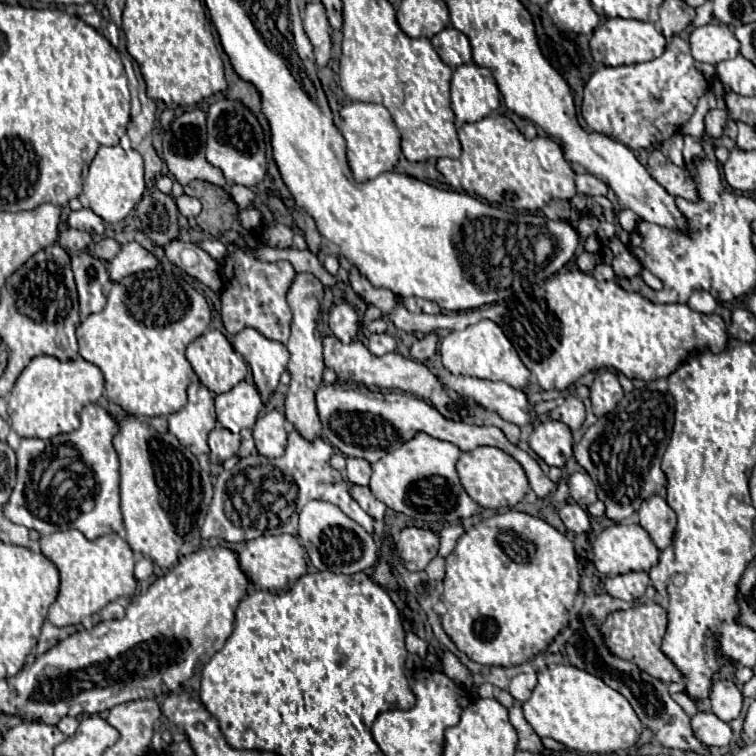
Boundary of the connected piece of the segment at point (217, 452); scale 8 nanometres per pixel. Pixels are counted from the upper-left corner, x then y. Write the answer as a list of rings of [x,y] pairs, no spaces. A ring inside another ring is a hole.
[[[214,427],[208,435],[208,445],[210,445],[210,461],[212,463],[222,463],[226,459],[237,454],[241,444],[241,435],[232,433],[224,427]]]

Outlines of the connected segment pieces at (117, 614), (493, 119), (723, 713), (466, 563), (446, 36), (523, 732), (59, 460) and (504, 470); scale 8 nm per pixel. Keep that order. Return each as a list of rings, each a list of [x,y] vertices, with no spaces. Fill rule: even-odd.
[[[112,601],[100,613],[102,613],[102,619],[122,619],[124,617],[124,607],[118,601]]]
[[[488,115],[458,129],[462,155],[458,159],[438,159],[436,169],[444,181],[470,195],[480,195],[488,203],[512,207],[516,211],[538,211],[552,199],[570,201],[576,195],[574,171],[564,159],[562,147],[550,137],[526,139],[506,115]]]
[[[720,679],[712,683],[710,689],[710,711],[722,721],[730,723],[740,715],[742,709],[742,693],[734,681]]]
[[[496,513],[470,527],[446,557],[442,601],[448,611],[442,615],[442,627],[456,647],[476,663],[500,667],[522,665],[532,661],[538,653],[544,653],[554,637],[568,627],[570,609],[574,607],[578,589],[578,559],[574,545],[566,535],[556,531],[544,519],[528,513]]]
[[[446,27],[440,33],[436,33],[432,37],[432,45],[438,51],[440,59],[448,67],[458,67],[458,65],[464,65],[464,63],[472,63],[470,41],[462,31],[458,31],[454,27]]]
[[[514,701],[514,705],[508,709],[510,713],[510,723],[514,725],[514,729],[518,731],[518,749],[522,751],[534,751],[534,753],[542,753],[542,741],[540,737],[532,731],[532,727],[526,723],[524,715],[522,715],[522,703]]]
[[[92,403],[84,407],[80,415],[80,429],[72,433],[62,433],[52,439],[22,439],[18,457],[18,479],[10,495],[10,501],[2,507],[6,519],[38,533],[54,533],[60,529],[78,529],[88,539],[96,539],[108,533],[122,533],[122,513],[120,513],[120,475],[118,475],[118,453],[112,445],[114,433],[118,433],[118,423],[100,405]],[[58,471],[68,471],[68,477],[60,483],[44,481],[44,473],[56,475]],[[62,485],[64,497],[58,499],[58,489]],[[58,503],[70,507],[60,509]]]
[[[478,447],[474,451],[462,453],[456,463],[456,471],[460,475],[460,483],[466,489],[466,493],[484,509],[514,507],[530,491],[530,483],[522,465],[518,465],[514,457],[510,457],[498,447]]]

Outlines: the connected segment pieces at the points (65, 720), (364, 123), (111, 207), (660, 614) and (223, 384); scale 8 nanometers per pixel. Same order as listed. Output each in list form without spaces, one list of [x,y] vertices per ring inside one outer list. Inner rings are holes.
[[[62,717],[60,723],[58,723],[58,729],[64,733],[64,735],[74,735],[74,731],[78,729],[78,719],[76,717]]]
[[[348,103],[340,109],[342,125],[340,131],[348,143],[348,163],[354,173],[354,179],[364,183],[380,173],[394,171],[400,157],[400,133],[384,105],[374,103]]]
[[[120,145],[100,147],[94,161],[90,163],[88,177],[84,179],[84,197],[98,217],[102,217],[106,223],[118,223],[142,199],[144,187],[144,165],[140,153],[132,149],[126,153]]]
[[[648,601],[648,603],[642,603],[638,607],[626,609],[626,611],[614,611],[614,613],[610,613],[608,619],[602,623],[600,631],[602,631],[604,641],[610,647],[610,651],[616,653],[618,657],[636,663],[642,671],[646,671],[648,675],[652,675],[656,679],[662,679],[664,683],[670,683],[670,681],[682,683],[684,677],[682,677],[680,669],[660,649],[660,645],[662,645],[660,637],[664,637],[666,625],[668,625],[666,611],[658,603]],[[656,635],[658,635],[658,639],[654,639]]]
[[[208,329],[186,349],[186,359],[198,379],[212,393],[226,393],[244,381],[248,367],[244,357],[234,351],[230,341],[216,329]]]

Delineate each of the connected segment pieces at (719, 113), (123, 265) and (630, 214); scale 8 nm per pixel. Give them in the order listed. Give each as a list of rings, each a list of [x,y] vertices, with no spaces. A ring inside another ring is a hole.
[[[710,109],[706,113],[706,135],[712,137],[712,139],[722,137],[726,121],[728,121],[726,111],[722,111],[722,109]]]
[[[128,243],[128,245],[122,245],[122,249],[114,257],[114,261],[110,261],[108,273],[110,273],[112,281],[120,281],[126,275],[156,269],[158,265],[160,265],[160,261],[150,251],[146,251],[142,245]]]
[[[622,209],[622,211],[618,211],[618,223],[620,223],[620,227],[624,229],[624,231],[634,231],[636,229],[636,223],[640,221],[640,217],[634,213],[634,211],[630,211],[630,209]]]

